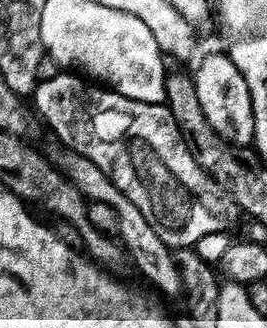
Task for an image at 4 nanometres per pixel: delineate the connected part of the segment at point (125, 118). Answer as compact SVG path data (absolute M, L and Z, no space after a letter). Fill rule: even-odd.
M68 70L45 75L37 83L30 100L36 103L36 112L48 123L49 130L65 144L63 147L98 166L98 170L108 176L122 195L134 202L134 206L138 206L142 218L154 226L154 234L158 234L158 238L162 238L168 248L175 250L193 247L206 234L227 233L230 229L228 227L236 219L241 219L240 208L232 197L221 190L218 182L214 182L214 178L210 178L202 166L198 166L167 103L151 104L131 100L113 92L111 87L89 82L83 75Z

